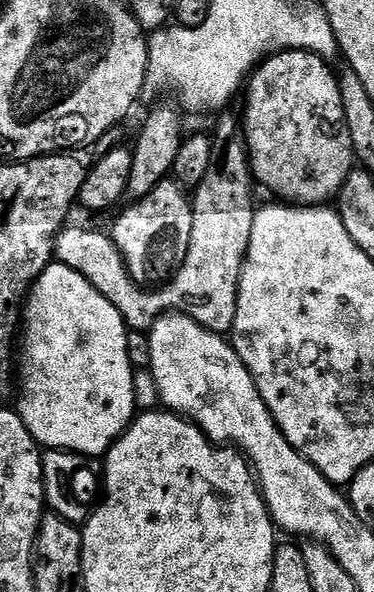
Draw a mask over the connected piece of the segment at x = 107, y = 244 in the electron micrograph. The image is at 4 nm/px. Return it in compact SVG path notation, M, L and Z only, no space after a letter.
M228 114L218 117L219 125L213 131L215 157L211 159L209 174L193 189L191 213L193 214L193 234L189 234L189 254L185 254L185 262L179 271L166 284L152 290L135 284L129 270L123 261L123 255L114 240L106 231L98 232L95 228L64 227L55 237L54 259L60 264L69 266L69 270L77 270L105 299L117 306L117 314L126 322L128 329L137 332L147 332L165 315L178 314L193 318L205 330L220 334L230 333L233 318L237 318L237 294L239 293L239 279L243 269L243 259L249 250L249 234L253 230L253 218L256 205L251 205L251 155L247 152L247 139L241 131L241 124Z

